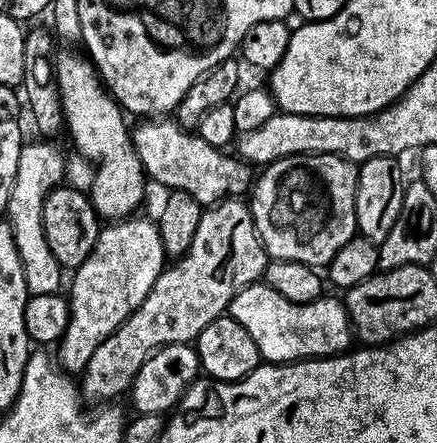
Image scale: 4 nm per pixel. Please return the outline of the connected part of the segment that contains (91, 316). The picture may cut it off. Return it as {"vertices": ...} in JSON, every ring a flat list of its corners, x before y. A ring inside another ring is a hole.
{"vertices":[[139,214,100,227,99,237,85,262,74,269,69,291,71,317,69,326,57,342,57,363,68,374,79,374,86,369,93,350,109,338,125,322,145,294,153,290,153,282,165,267,161,234,154,219,142,220]]}

